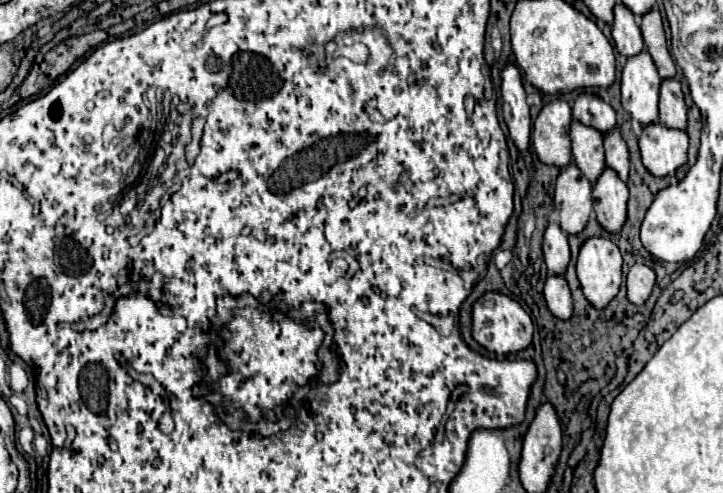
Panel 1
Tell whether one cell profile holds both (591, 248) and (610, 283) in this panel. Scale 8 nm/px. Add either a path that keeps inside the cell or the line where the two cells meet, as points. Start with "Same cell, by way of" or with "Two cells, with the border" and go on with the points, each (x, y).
Same cell, by way of (602, 280)

